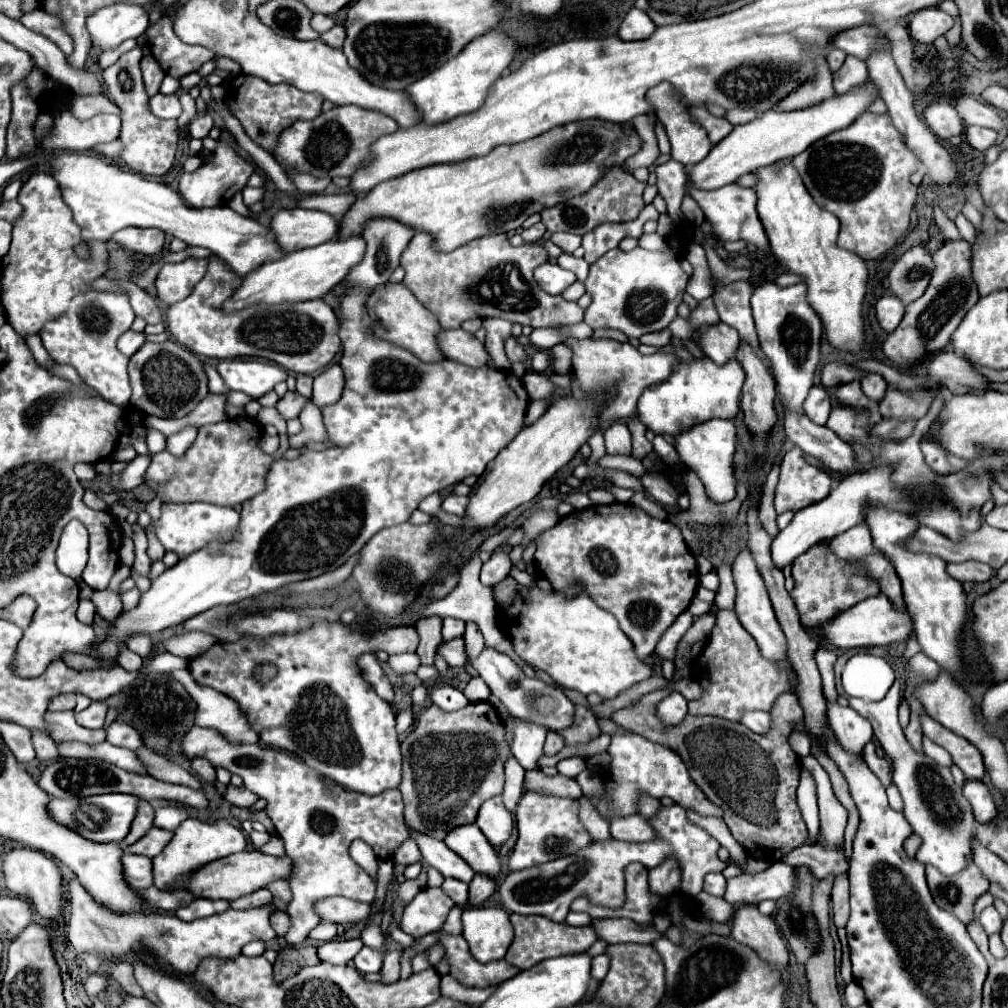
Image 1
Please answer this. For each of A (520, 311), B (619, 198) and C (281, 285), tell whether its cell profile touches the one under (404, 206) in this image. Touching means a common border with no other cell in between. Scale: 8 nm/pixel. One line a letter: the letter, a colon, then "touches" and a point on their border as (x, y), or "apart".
A: touches (459, 246)
B: touches (583, 194)
C: touches (349, 235)

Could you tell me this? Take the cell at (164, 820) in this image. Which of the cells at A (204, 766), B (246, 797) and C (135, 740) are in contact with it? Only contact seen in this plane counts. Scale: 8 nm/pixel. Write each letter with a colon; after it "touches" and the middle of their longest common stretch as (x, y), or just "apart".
A: apart
B: apart
C: apart

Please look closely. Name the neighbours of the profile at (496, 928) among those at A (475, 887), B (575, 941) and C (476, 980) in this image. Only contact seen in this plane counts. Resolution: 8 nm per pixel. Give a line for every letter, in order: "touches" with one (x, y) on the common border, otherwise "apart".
A: touches (478, 905)
B: touches (513, 935)
C: touches (473, 956)

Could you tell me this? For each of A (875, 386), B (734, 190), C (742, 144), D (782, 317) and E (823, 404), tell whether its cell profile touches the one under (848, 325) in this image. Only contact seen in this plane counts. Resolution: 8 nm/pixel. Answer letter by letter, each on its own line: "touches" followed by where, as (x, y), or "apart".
A: apart
B: touches (760, 219)
C: touches (763, 166)
D: touches (812, 307)
E: apart

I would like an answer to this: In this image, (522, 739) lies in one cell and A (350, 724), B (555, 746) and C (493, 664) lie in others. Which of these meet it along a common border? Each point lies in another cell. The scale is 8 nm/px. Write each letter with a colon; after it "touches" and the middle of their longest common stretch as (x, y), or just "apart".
A: apart
B: touches (544, 742)
C: touches (532, 721)

